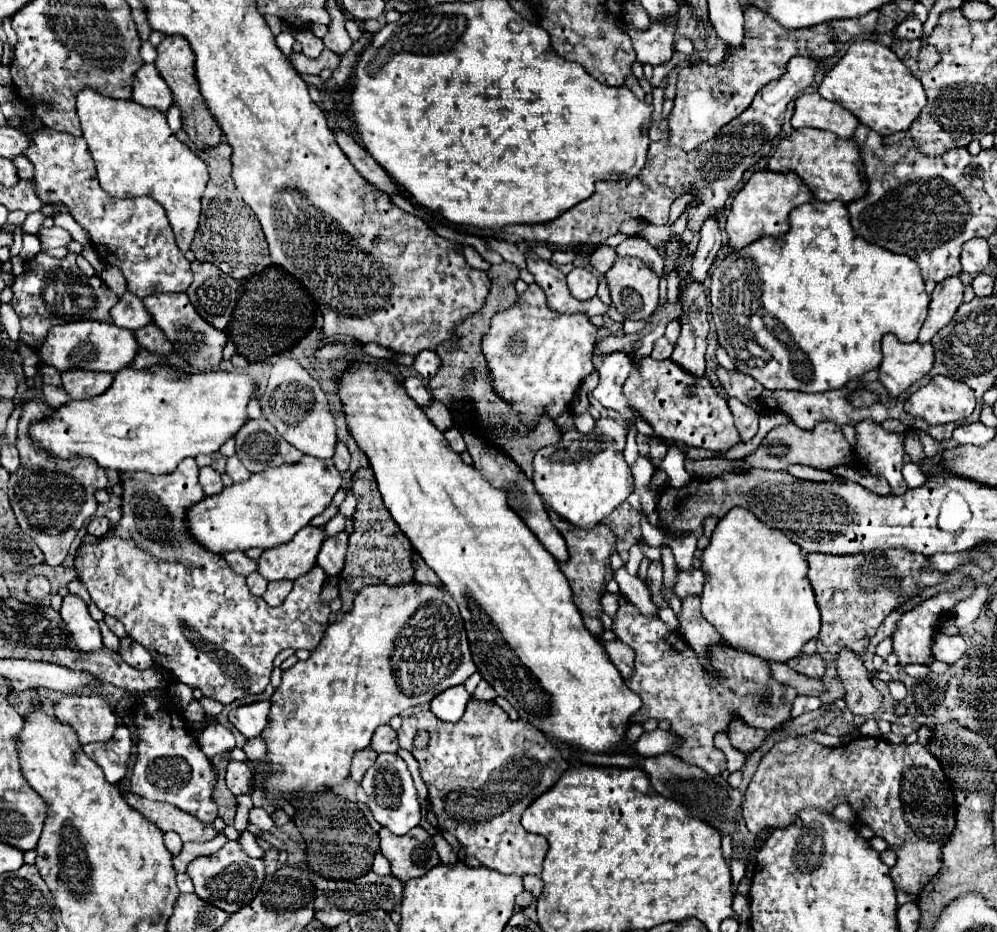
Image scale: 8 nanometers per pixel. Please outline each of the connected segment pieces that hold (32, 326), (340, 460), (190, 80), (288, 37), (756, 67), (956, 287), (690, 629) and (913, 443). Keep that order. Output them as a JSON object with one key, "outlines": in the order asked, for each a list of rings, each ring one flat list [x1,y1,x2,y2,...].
{"outlines":[[[39,253,33,259,25,261,25,271,15,277,11,289,13,299,11,307,21,319,21,341,29,347,41,347,49,329,61,321,79,321,95,319,111,323,111,307,119,301,109,287,101,283,99,277,85,277,75,265,75,253,67,253,67,259,53,259,47,253]],[[339,441,337,443,337,447,335,447,335,455,333,455,333,461,335,461,335,467,341,471,341,473,345,473,347,469,349,469,349,461,351,461,351,455,349,455,349,451,347,451,347,447]],[[169,35,165,37,159,47,157,47,157,61,155,67,161,73,161,77,167,81,167,85,171,87,173,95,175,95,175,103,181,107,183,111,183,131,187,133,187,137,199,147,199,149,207,149,213,145,221,143,221,127,219,123,209,115,209,107,205,107,203,99,201,99,201,91,197,87,197,79,193,75,193,49,189,47,189,43,181,37,181,35]],[[279,33,277,37,275,37,275,41,277,41,277,47,281,49,281,53,287,57,287,59,291,59,291,47,293,47,293,35,291,33]],[[749,5,745,9,745,39,741,49,729,47,727,55,717,65,701,61,679,71,675,107,669,117,669,143,683,147,685,151,697,149,701,143,717,135,723,125,741,115,751,105,761,87,779,79,785,73,791,57,803,55,815,59,817,63,823,63,855,35,871,33,877,25,877,17,879,11,869,11,863,17,837,19,831,23,821,23,821,27,805,27,805,31,789,31,787,27,781,27,777,21,769,19,769,15,765,15,763,11,757,11,757,7]],[[959,275,937,283,935,291,931,293,927,321,921,327,917,341,919,343,931,341,933,335,951,321,951,317,955,315,955,311,961,303,963,303,963,283,961,283]],[[685,597,683,599,683,609,677,615,679,625,681,625,681,633,685,635,687,643,693,647,693,651,697,653,697,657,701,659,701,663,709,669,709,657,707,657,707,647,711,643,719,643,721,635,715,631,715,627,711,623,707,623,707,619,701,615,699,609,699,597]],[[909,431,909,435,905,437,905,451,907,451,907,455,911,455,911,459,919,459,919,463,925,459,923,445,913,431]]]}

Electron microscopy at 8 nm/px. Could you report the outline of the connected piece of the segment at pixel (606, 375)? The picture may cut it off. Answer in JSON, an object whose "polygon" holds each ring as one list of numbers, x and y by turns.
{"polygon":[[611,353,603,359,599,367,599,385,593,389,593,397,605,407,613,409,621,415,627,427,633,427,637,419,637,411,631,409,629,401,623,397,623,383,631,373,631,359,625,353]]}

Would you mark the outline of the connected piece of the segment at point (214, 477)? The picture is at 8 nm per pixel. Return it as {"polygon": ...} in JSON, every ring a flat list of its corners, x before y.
{"polygon":[[203,467,199,471,199,483,201,483,201,487,205,489,207,495,217,495,217,493,223,491,221,475,215,469,211,469,211,467]]}

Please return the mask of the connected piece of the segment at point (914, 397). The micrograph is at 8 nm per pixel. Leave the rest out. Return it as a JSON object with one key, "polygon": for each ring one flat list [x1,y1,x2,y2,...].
{"polygon":[[935,375,927,385,919,387,905,401,905,411,913,417,923,417,931,425,963,421,973,413,975,395,969,385]]}

